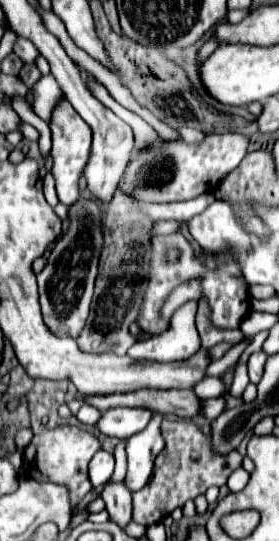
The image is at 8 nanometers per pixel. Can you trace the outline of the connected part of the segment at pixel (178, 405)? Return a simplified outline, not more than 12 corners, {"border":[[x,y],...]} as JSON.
{"border":[[138,389],[124,395],[86,397],[100,411],[142,407],[160,415],[202,415],[196,393]]}

